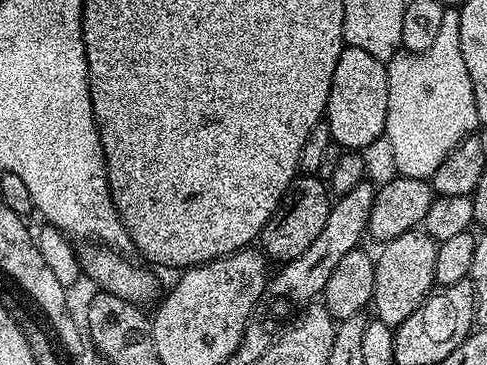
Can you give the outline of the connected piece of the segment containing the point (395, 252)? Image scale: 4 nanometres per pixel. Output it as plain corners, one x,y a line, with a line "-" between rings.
411,228
405,234
397,234
397,238
386,241
383,248
374,257
375,281
373,282
373,294
371,304
375,312
374,319
385,322
392,328
398,328
417,306
423,304
424,298
436,287
433,274
433,262
437,262
437,250
439,245
436,240
419,228

